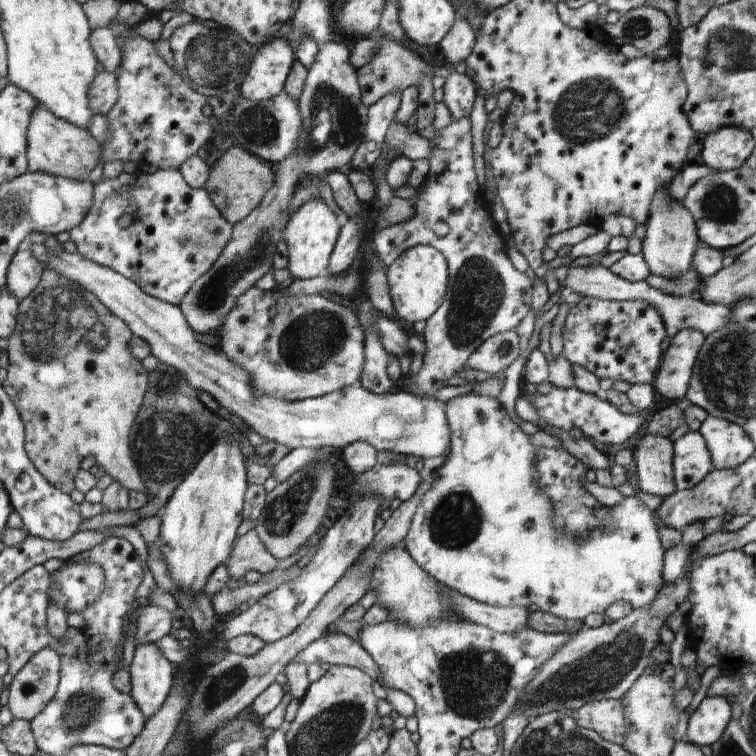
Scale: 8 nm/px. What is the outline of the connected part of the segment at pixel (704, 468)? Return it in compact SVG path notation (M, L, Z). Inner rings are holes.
M689 431L676 440L676 486L680 490L699 484L714 468L710 448L699 431Z

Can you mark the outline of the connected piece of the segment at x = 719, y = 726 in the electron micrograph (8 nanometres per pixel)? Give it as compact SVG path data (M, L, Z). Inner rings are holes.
M706 696L691 714L684 740L699 747L714 745L726 732L730 718L726 697Z

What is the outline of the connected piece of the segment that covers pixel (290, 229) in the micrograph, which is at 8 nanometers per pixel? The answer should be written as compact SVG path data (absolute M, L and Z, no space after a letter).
M312 198L304 202L294 214L287 226L287 237L285 245L289 250L287 270L291 272L294 279L311 279L318 277L320 273L326 272L334 253L335 245L338 244L340 226L338 218L332 214L332 210L322 202Z

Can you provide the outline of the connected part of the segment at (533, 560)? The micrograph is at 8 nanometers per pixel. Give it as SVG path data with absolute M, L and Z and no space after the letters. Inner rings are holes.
M471 392L449 399L445 402L445 406L448 422L454 432L454 436L451 437L450 451L442 466L436 470L437 478L434 480L434 484L430 486L430 490L420 500L420 504L418 504L418 508L414 512L408 534L406 534L402 543L410 552L412 558L432 578L445 585L447 589L456 590L456 592L460 592L460 594L472 600L490 606L518 606L528 609L532 604L535 604L536 608L542 612L571 621L583 621L592 613L605 615L605 610L610 608L611 604L616 601L629 602L633 609L648 610L651 608L658 590L664 586L662 558L665 555L665 550L662 548L660 540L658 540L658 526L656 525L656 518L652 514L653 510L650 510L639 497L621 497L618 506L609 508L612 517L615 519L612 532L596 530L586 540L568 538L568 535L564 534L563 531L556 530L554 503L551 498L548 498L547 494L544 494L543 490L540 490L538 475L535 474L536 446L530 440L531 435L510 418L504 406L496 398L488 398L488 396L480 396Z

